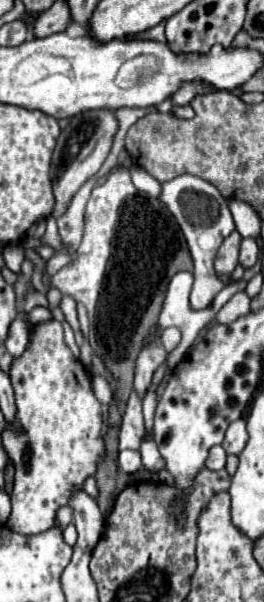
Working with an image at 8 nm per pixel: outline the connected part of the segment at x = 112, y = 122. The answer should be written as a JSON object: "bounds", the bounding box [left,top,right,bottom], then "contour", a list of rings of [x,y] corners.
{"bounds":[51,109,117,217],"contour":[[[97,109],[97,111],[87,111],[79,113],[69,119],[69,125],[61,131],[57,139],[57,147],[53,153],[53,163],[51,163],[51,181],[55,187],[55,209],[53,217],[61,217],[75,195],[75,191],[89,179],[93,177],[99,167],[103,165],[109,149],[113,135],[117,133],[117,119],[113,111],[109,109]]]}

